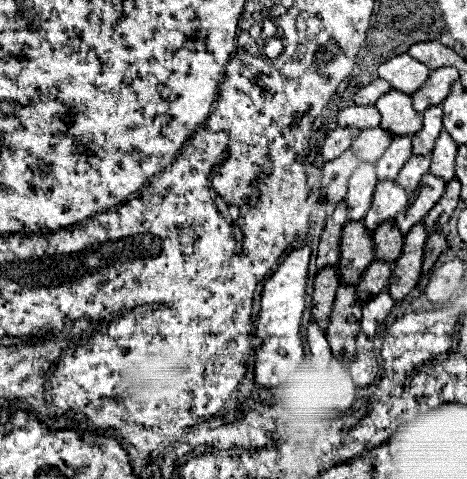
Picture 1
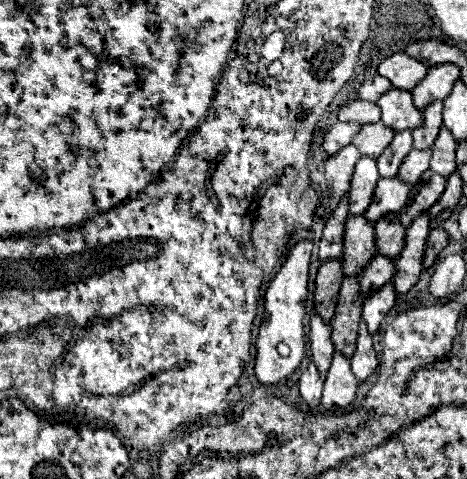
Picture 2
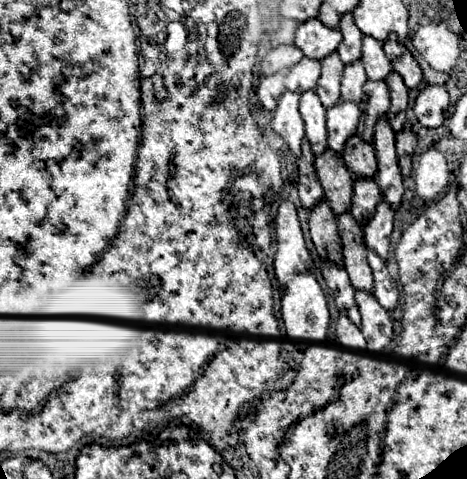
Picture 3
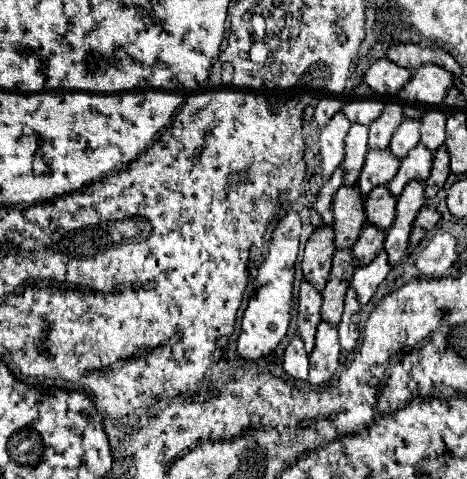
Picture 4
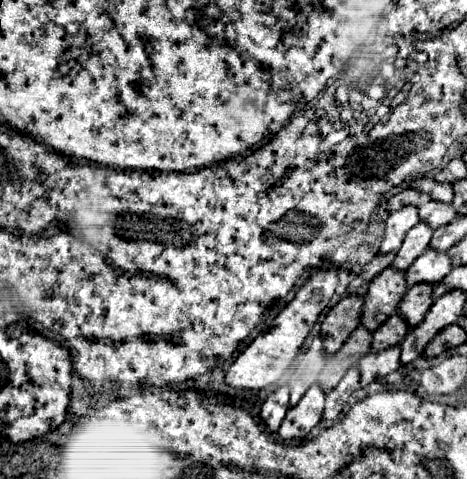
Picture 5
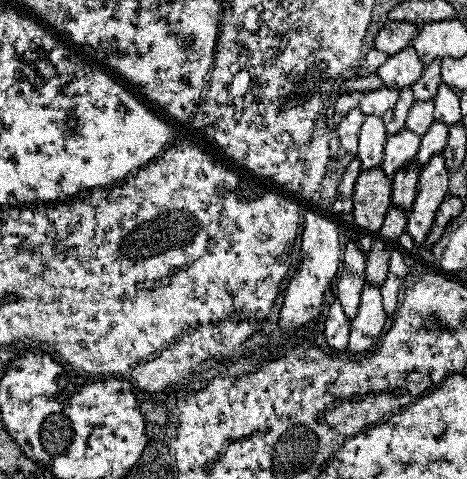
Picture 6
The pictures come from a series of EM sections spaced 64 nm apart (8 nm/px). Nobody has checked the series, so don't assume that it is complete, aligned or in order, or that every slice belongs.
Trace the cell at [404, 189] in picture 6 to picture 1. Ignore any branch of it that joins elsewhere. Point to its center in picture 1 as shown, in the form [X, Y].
[388, 239]

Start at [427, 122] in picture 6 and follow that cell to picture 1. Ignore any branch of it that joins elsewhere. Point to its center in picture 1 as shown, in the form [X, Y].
[412, 173]

